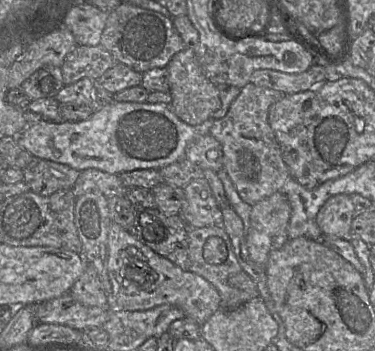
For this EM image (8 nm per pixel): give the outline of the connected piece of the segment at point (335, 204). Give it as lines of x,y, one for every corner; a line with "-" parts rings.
337,194
320,208
316,222
323,236
349,238
355,216
352,200
347,194

